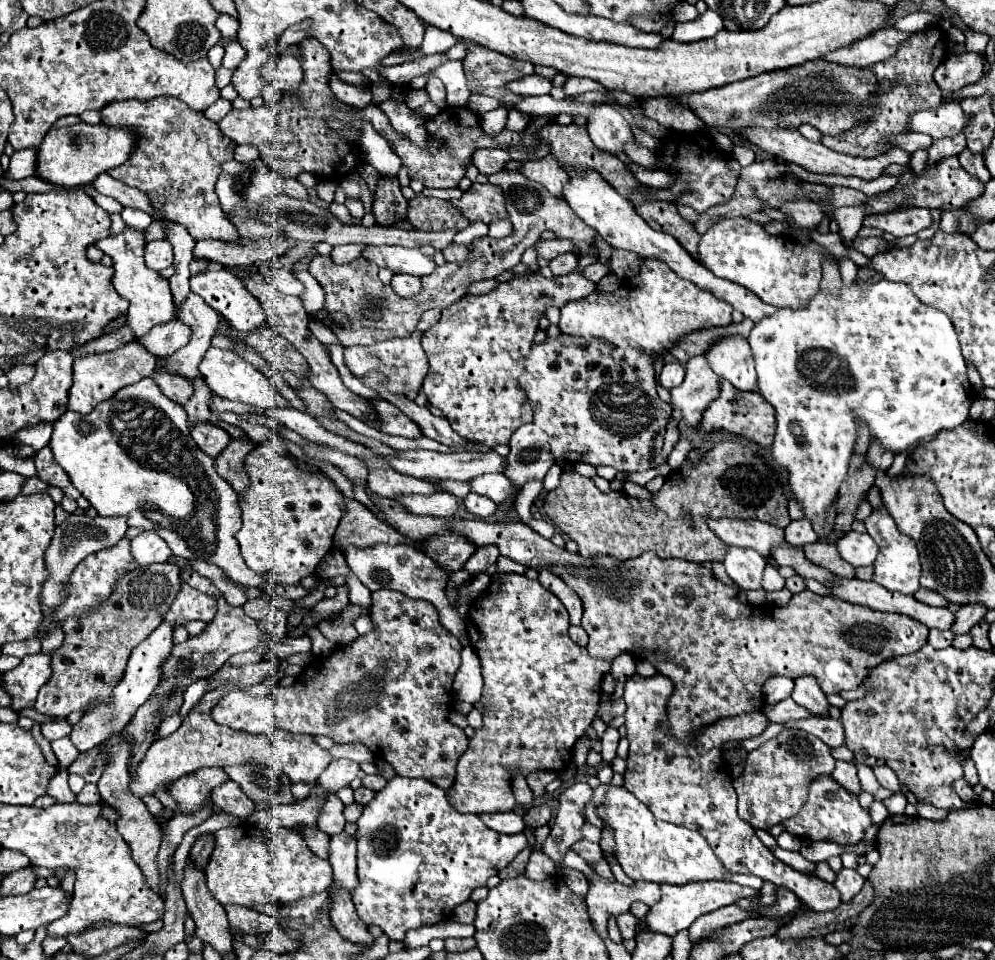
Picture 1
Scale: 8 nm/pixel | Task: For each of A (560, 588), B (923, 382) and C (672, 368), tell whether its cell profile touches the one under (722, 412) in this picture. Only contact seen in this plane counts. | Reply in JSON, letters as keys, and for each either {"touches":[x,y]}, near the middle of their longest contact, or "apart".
{"A":"apart","B":{"touches":[774,415]},"C":"apart"}

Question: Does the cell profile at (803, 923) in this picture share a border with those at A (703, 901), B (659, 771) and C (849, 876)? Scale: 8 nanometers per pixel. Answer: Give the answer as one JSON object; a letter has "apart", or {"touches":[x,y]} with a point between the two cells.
{"A":"apart","B":{"touches":[824,911]},"C":{"touches":[856,894]}}

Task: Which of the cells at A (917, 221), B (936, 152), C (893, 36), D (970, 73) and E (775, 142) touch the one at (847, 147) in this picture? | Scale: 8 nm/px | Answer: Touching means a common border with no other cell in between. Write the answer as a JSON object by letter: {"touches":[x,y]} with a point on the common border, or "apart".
{"A":"apart","B":"apart","C":{"touches":[894,52]},"D":{"touches":[934,80]},"E":{"touches":[854,155]}}

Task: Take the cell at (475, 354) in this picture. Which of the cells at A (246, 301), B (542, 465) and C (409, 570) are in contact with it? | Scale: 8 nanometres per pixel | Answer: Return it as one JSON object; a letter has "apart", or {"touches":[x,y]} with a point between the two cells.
{"A":"apart","B":{"touches":[516,430]},"C":"apart"}

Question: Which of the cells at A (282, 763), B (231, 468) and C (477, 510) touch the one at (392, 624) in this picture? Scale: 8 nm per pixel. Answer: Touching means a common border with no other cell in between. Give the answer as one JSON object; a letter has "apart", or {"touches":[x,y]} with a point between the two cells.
{"A":{"touches":[227,725]},"B":"apart","C":"apart"}

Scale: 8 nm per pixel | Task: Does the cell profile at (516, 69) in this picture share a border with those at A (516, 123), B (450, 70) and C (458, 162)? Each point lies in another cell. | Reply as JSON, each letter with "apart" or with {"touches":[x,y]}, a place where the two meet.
{"A":"apart","B":{"touches":[463,68]},"C":"apart"}

